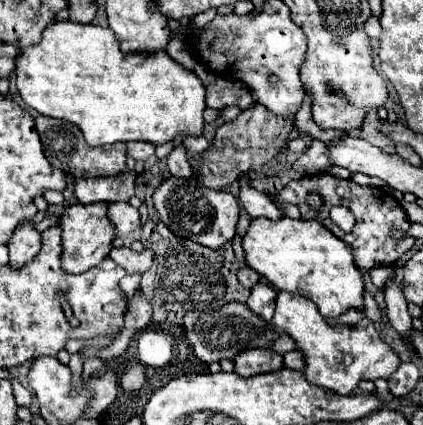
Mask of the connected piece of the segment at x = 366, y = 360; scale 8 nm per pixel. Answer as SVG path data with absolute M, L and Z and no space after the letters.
M278 291L272 323L276 329L288 333L296 343L298 351L304 355L304 375L308 383L330 389L338 395L350 395L362 379L388 379L402 363L394 349L380 339L374 323L368 317L364 317L352 327L328 325L326 319L320 315L318 307L300 293Z

